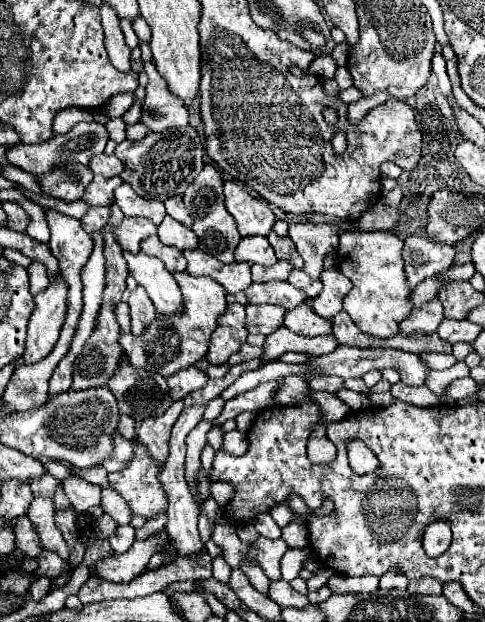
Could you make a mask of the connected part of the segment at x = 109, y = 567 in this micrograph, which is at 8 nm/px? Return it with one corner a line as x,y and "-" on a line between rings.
162,529
162,533
156,537
150,537
146,541
134,541
134,545
122,555
110,555
102,561
96,561
94,573
114,583
128,583
144,571
148,559
158,551
160,545
166,543
168,537
166,531

